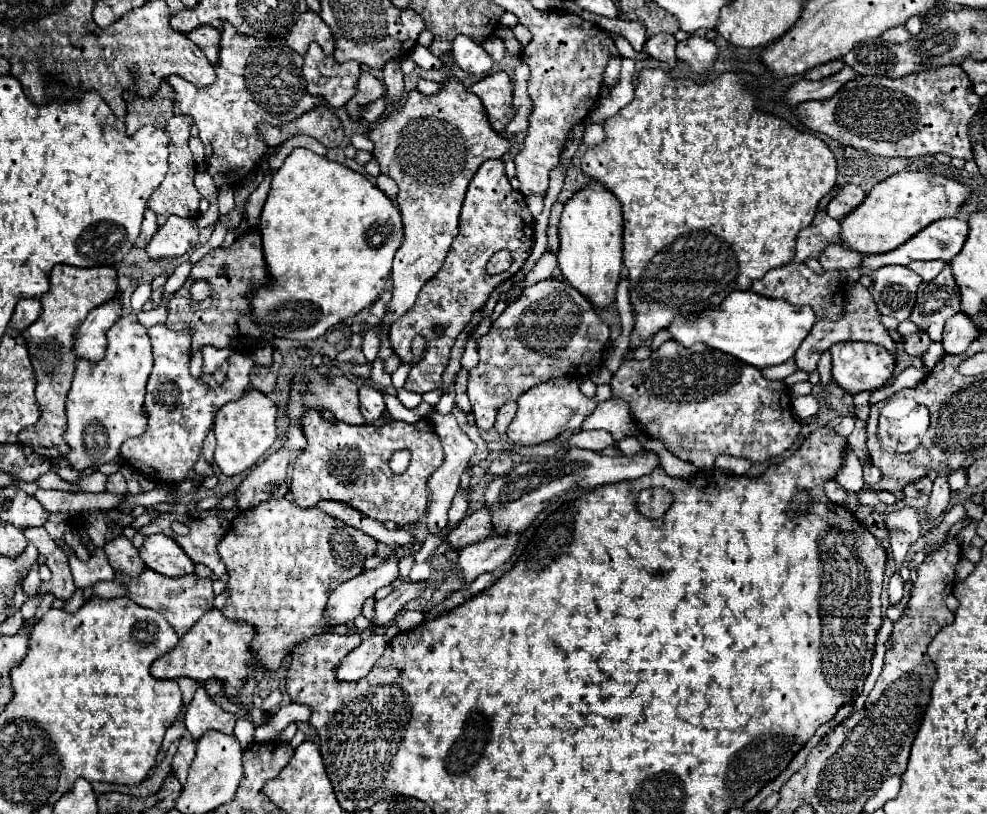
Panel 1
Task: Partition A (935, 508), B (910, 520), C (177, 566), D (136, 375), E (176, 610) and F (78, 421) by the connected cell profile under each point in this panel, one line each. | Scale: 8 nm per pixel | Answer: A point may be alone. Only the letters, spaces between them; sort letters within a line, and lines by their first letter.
A
B
C
D F
E

